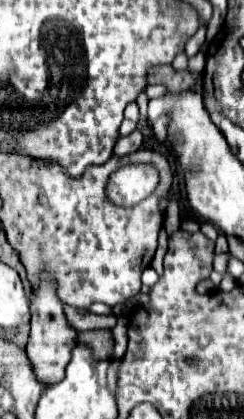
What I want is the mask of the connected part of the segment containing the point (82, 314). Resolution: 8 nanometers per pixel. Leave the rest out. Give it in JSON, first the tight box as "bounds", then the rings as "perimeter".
{"bounds":[64,304,116,330],"perimeter":[[[64,304],[64,314],[66,320],[76,328],[76,330],[96,330],[96,328],[108,328],[112,330],[116,324],[116,316],[96,316],[88,310],[82,308],[72,308],[68,304]]]}

